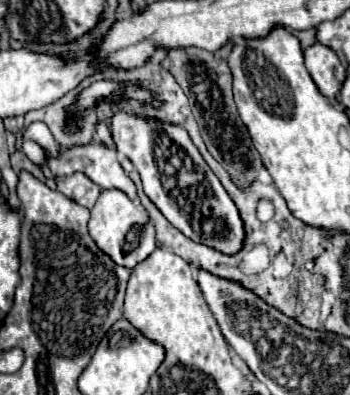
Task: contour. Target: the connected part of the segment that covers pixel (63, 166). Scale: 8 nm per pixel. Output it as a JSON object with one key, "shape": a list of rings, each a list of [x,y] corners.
{"shape":[[[91,141],[87,145],[59,149],[59,157],[51,157],[47,151],[45,155],[45,165],[53,175],[71,175],[73,171],[81,171],[101,189],[121,189],[131,199],[137,199],[135,185],[119,165],[117,151],[113,147]]]}

